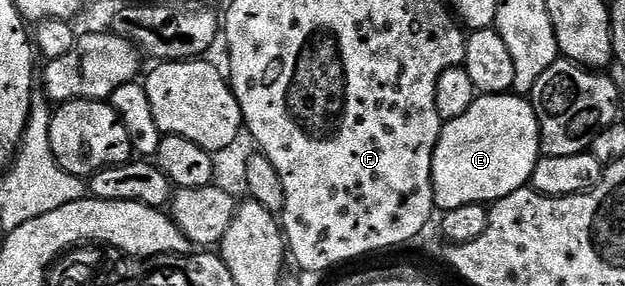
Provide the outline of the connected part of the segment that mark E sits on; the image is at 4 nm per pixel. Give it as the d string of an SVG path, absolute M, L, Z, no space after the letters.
M514 93L479 95L473 105L469 105L469 109L461 113L461 117L446 120L443 131L439 134L431 166L431 184L436 208L444 212L474 203L490 205L498 199L509 197L509 193L524 190L531 182L531 174L539 158L539 122L530 98Z

